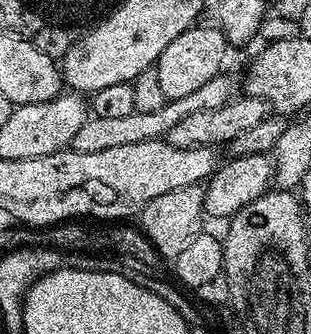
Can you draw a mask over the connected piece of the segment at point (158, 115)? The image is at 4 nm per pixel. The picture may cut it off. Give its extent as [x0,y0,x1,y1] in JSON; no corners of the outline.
[71,72,234,152]

